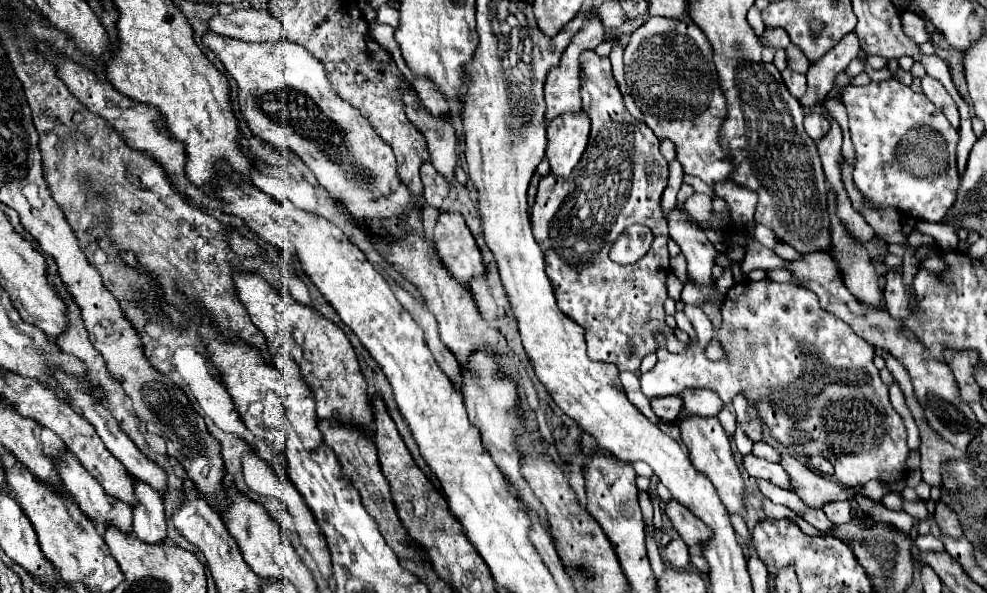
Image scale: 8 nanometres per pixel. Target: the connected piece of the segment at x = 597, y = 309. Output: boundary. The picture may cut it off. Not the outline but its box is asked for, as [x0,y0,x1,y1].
[530,51,686,371]

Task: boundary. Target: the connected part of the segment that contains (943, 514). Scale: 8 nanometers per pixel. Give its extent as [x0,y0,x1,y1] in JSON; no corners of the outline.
[934,501,964,539]

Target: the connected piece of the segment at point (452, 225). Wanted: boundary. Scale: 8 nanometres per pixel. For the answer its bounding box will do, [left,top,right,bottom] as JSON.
[434,211,486,287]

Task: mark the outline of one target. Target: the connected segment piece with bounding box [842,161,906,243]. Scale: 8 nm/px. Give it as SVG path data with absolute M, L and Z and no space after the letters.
M844 161L842 165L842 181L844 181L844 189L854 205L854 209L858 209L862 213L862 217L866 219L866 223L874 229L874 233L884 239L886 243L906 243L906 235L902 235L900 229L900 211L894 208L887 209L870 209L864 203L862 193L858 193L858 187L854 187L854 179L852 179L852 171L854 165Z

